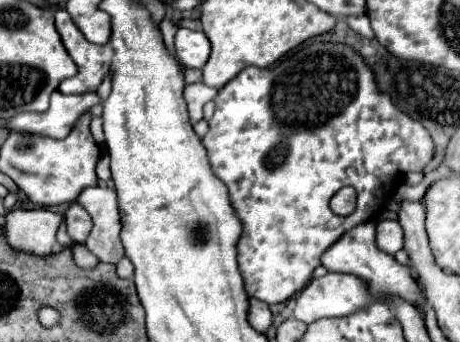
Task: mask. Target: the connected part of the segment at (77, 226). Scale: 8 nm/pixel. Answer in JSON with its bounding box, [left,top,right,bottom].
[65,202,93,244]

